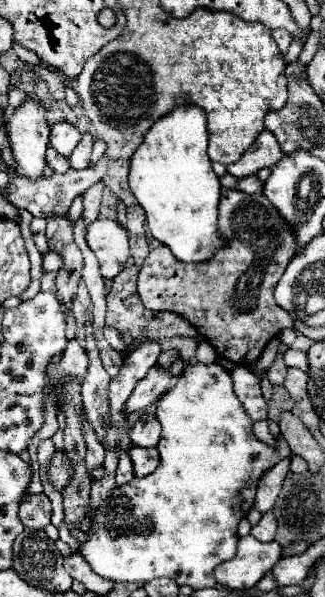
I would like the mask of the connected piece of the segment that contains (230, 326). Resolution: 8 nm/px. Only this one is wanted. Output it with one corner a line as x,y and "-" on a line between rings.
234,187
222,191
218,235
226,239
226,243
216,249
210,261
182,263
170,253
170,249
166,249
166,245
158,245
156,249
152,249
138,275
138,295
144,307
152,311
174,311
186,317
198,329
198,333
210,341
220,357
236,365
250,367
260,357
270,339
278,337
280,331
294,327
292,317
274,301
274,287
280,281
286,265
294,257
296,241
286,221
278,217
278,211
264,195
248,195

